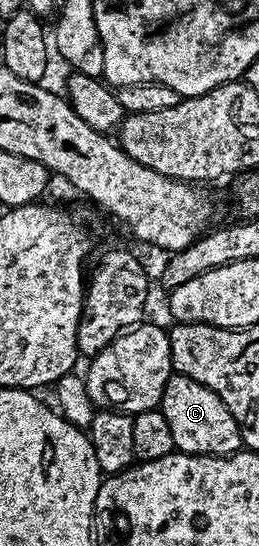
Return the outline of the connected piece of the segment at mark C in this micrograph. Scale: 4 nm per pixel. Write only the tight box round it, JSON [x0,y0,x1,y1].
[159,375,242,456]

